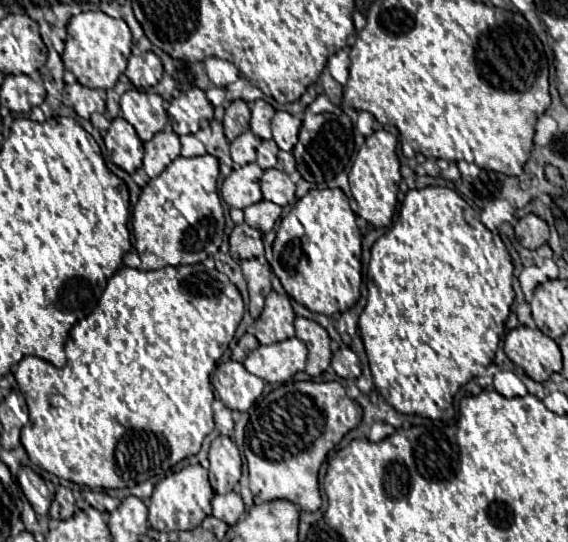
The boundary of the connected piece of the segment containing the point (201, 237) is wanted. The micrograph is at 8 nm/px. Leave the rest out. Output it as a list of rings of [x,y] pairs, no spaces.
[[[179,156],[141,190],[139,202],[133,208],[133,236],[143,270],[197,264],[209,256],[209,244],[221,246],[225,218],[217,194],[217,176],[219,162],[215,156]]]

